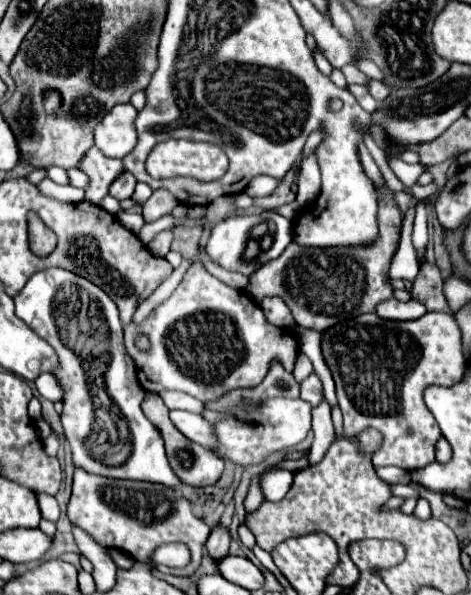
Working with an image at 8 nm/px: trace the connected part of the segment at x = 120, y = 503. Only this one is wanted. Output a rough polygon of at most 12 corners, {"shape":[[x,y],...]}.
{"shape":[[74,473],[68,517],[148,563],[186,543],[198,569],[212,531],[166,485]]}

